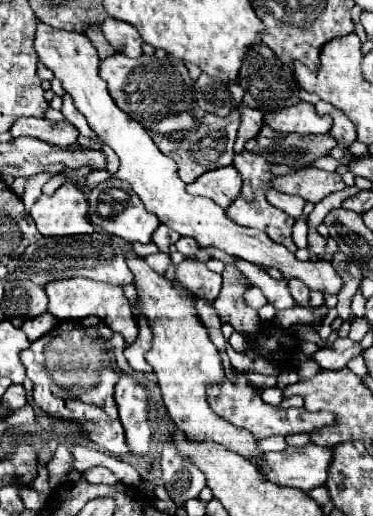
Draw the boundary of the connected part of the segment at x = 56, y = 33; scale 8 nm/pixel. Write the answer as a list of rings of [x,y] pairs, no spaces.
[[[39,21],[35,33],[35,51],[39,55],[39,61],[45,63],[55,73],[55,77],[63,83],[63,89],[73,97],[75,107],[85,115],[93,133],[99,135],[101,141],[117,153],[121,161],[117,177],[131,185],[131,189],[139,195],[143,205],[151,213],[155,213],[161,223],[169,225],[173,231],[181,235],[197,239],[201,247],[213,245],[233,257],[259,263],[263,267],[277,267],[285,279],[297,277],[313,291],[325,289],[335,295],[341,289],[341,279],[331,267],[331,263],[323,261],[301,263],[295,259],[293,253],[281,247],[281,243],[273,243],[263,231],[241,227],[235,221],[231,221],[225,215],[225,211],[211,199],[187,193],[185,183],[177,175],[177,165],[173,163],[173,159],[157,149],[151,135],[145,131],[145,127],[141,127],[139,121],[125,115],[125,111],[121,111],[113,103],[113,97],[107,91],[107,83],[99,77],[99,55],[85,35],[45,27],[45,23]]]

